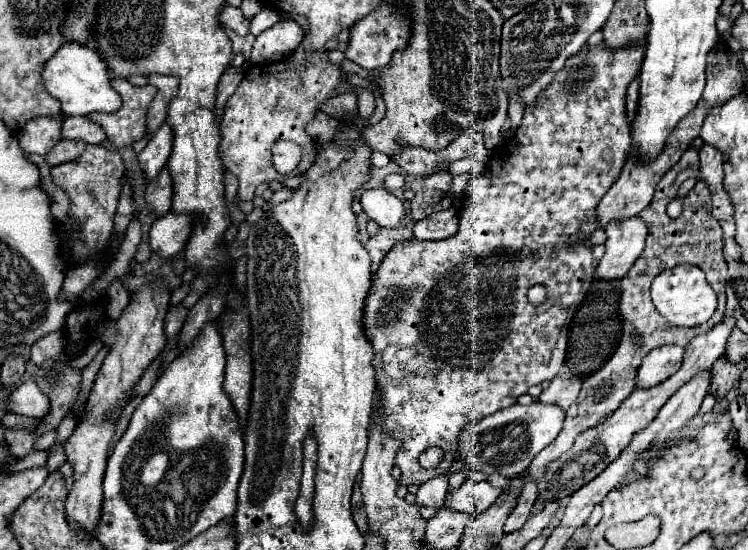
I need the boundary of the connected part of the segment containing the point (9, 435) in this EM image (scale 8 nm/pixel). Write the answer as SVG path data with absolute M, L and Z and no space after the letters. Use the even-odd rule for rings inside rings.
M6 429L6 445L14 457L22 457L24 453L32 453L36 439L38 437L34 435L34 431L10 431L10 429Z

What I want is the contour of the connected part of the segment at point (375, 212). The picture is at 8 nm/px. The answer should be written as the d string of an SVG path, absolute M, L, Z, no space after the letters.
M368 189L362 193L360 203L370 219L374 219L380 227L396 227L404 217L404 205L398 197L388 193L386 189Z

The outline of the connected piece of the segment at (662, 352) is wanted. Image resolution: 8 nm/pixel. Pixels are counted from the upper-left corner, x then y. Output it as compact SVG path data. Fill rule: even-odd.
M664 345L650 351L638 369L636 385L648 389L666 381L680 369L682 359L684 359L684 347L678 345Z

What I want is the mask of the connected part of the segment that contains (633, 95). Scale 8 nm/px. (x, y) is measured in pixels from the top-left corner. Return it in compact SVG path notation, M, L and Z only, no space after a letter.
M634 79L628 87L628 93L626 93L626 109L628 109L628 119L632 121L636 117L636 111L638 111L638 79Z

